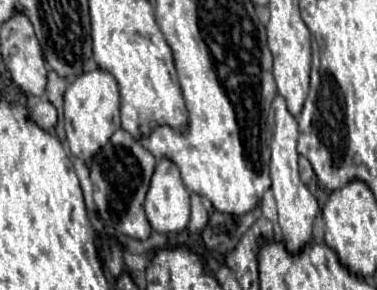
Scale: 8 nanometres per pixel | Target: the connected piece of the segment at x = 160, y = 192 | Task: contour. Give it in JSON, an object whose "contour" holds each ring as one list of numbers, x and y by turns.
{"contour":[[161,159,155,165,145,197,145,213,159,233,179,233,189,223,189,191,171,159]]}

